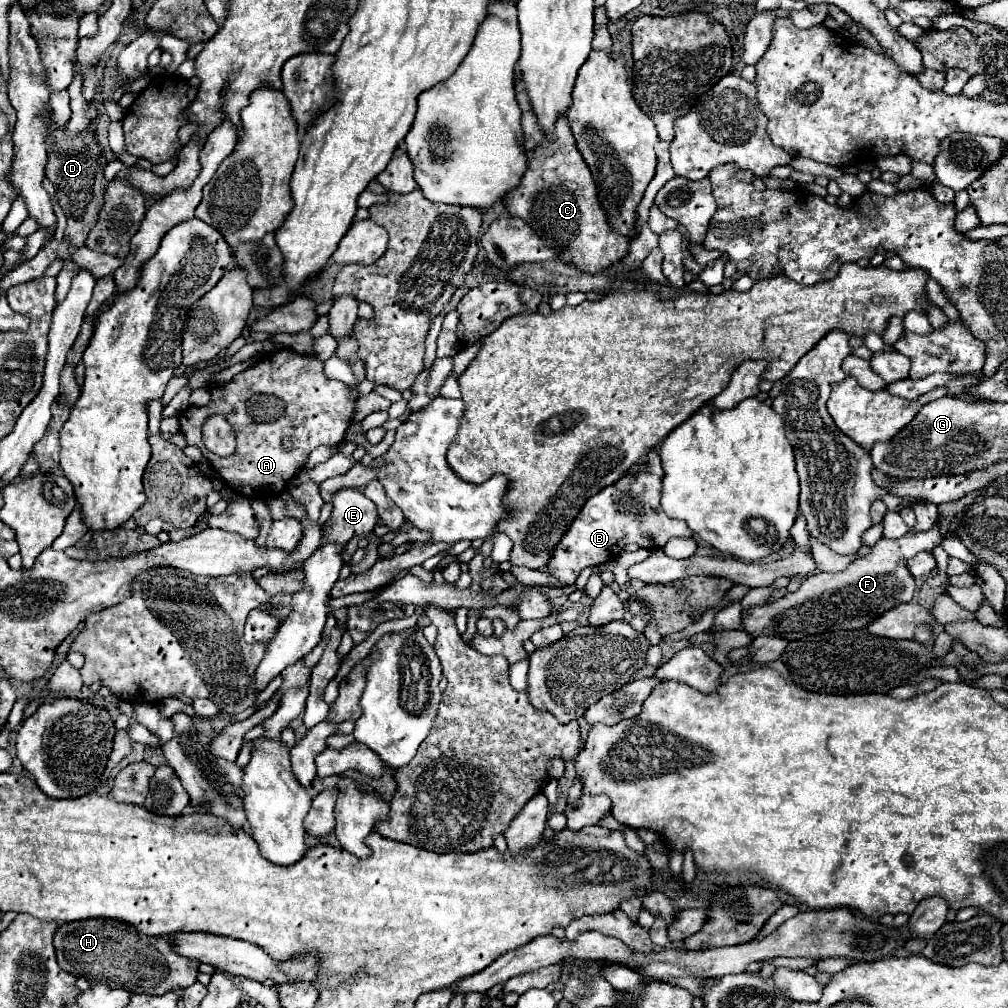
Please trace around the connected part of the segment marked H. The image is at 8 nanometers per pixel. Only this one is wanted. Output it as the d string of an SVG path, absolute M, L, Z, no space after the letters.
M87 918L59 926L55 932L57 962L63 970L77 978L85 978L91 984L107 984L141 994L165 994L167 990L183 990L195 984L199 962L177 954L173 938L159 936L151 938L139 934L139 930L121 920L109 918Z

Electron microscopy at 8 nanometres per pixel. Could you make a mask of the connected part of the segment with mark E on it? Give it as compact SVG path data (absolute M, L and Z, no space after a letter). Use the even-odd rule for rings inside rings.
M343 488L333 496L333 512L331 512L331 518L327 522L327 524L331 524L331 528L325 530L321 540L323 542L337 542L339 550L343 550L347 540L373 532L377 518L379 516L377 516L377 510L375 510L375 502L371 502L359 488Z

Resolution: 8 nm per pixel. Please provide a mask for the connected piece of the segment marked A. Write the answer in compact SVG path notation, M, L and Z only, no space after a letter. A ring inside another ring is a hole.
M287 348L271 352L269 358L263 358L249 370L233 376L231 382L213 386L209 392L211 400L207 406L189 406L181 412L179 432L189 446L201 450L219 478L225 484L239 488L237 494L245 498L269 500L279 496L295 472L307 464L311 450L321 444L337 446L343 442L355 414L355 400L347 384L325 378L323 362L317 356L297 354ZM211 414L225 416L237 434L237 450L227 458L213 454L201 442L201 426ZM283 436L293 438L295 450L283 450Z

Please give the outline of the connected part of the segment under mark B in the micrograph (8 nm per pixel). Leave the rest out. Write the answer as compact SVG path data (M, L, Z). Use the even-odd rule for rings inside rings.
M653 448L637 474L623 476L619 482L607 486L599 494L591 496L587 504L583 504L581 512L577 514L563 540L551 554L551 562L547 564L549 572L561 584L575 584L579 572L585 566L595 566L613 560L629 542L635 542L647 550L657 550L663 548L671 538L691 538L693 532L683 520L673 520L663 512L659 504L661 482L661 460L657 450Z

